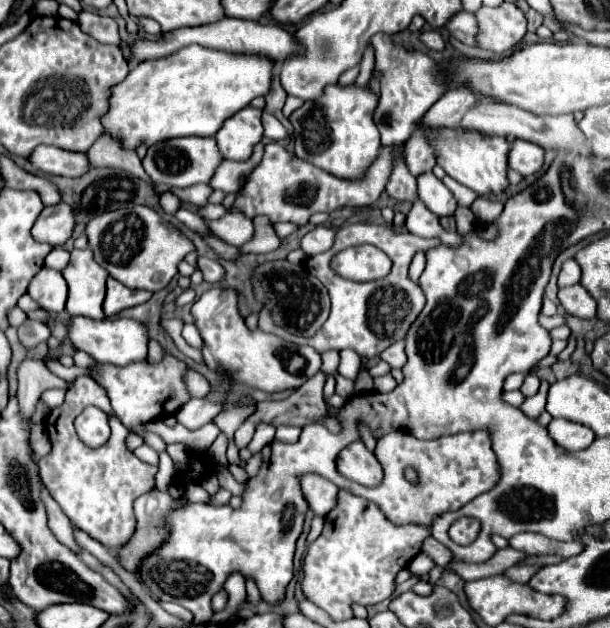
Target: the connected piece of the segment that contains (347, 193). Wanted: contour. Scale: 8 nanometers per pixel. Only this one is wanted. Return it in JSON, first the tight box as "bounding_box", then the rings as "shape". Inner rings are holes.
{"bounding_box":[230,144,392,226],"shape":[[[268,144],[260,164],[250,172],[250,176],[246,176],[246,182],[242,184],[242,190],[238,190],[238,196],[230,210],[240,212],[250,220],[256,216],[268,216],[272,224],[296,222],[304,226],[314,212],[332,214],[344,206],[350,206],[350,208],[370,206],[382,194],[392,168],[390,148],[380,150],[376,162],[368,168],[362,180],[342,180],[312,166],[310,162],[304,162],[300,158],[298,162],[292,162],[292,160],[296,160],[296,156],[286,152],[280,144]],[[286,218],[296,218],[296,220],[286,220]]]}

